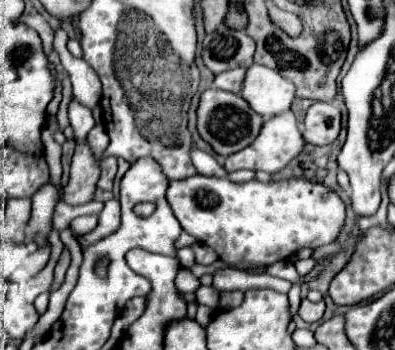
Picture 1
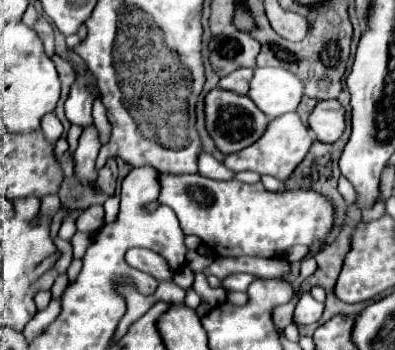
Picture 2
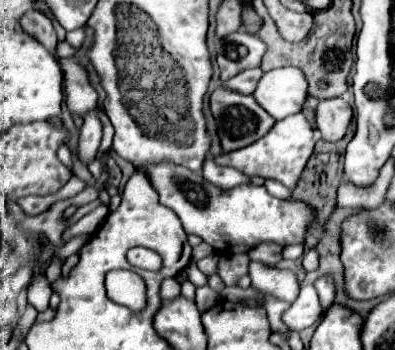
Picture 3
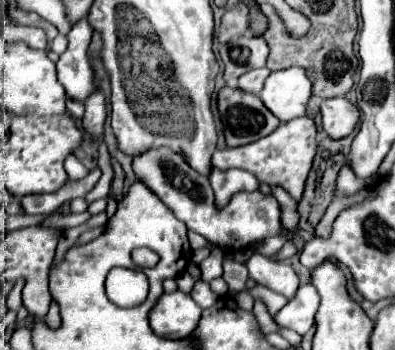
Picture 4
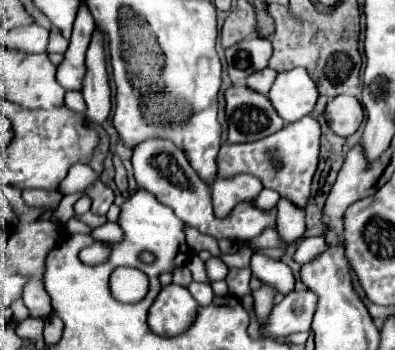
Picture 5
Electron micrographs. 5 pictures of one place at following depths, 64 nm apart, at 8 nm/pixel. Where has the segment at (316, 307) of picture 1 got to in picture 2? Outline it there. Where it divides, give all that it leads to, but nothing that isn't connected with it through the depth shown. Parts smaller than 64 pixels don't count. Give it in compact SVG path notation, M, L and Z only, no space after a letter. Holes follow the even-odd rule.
M302 292L298 304L294 308L294 322L296 324L314 324L320 320L324 310L322 302L316 302L310 292Z

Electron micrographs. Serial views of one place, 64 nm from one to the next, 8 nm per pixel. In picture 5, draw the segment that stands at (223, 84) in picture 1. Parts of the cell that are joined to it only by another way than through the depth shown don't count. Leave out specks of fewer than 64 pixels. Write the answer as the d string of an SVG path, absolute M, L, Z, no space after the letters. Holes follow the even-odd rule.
M264 68L264 70L254 72L252 76L248 76L246 84L248 84L252 90L260 92L260 94L268 94L268 90L272 88L272 80L276 80L276 76L278 76L276 70L272 70L272 68Z

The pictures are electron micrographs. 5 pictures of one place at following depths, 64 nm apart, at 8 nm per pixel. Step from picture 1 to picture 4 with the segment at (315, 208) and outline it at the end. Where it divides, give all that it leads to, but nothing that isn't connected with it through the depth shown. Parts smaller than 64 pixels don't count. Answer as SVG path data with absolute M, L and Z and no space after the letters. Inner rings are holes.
M154 148L142 152L140 156L134 156L132 168L136 178L144 182L174 212L174 216L188 226L188 230L198 232L216 246L242 250L264 238L284 232L280 226L280 208L274 196L266 196L262 192L240 192L226 208L218 210L214 206L214 192L208 178L192 170L182 154L172 152L172 148Z

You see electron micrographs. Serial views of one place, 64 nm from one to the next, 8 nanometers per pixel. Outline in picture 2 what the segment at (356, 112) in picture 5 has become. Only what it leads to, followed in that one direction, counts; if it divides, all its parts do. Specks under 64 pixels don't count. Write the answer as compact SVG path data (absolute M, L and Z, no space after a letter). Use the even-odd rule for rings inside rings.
M338 100L318 102L310 114L310 130L320 142L336 142L346 128L346 110Z

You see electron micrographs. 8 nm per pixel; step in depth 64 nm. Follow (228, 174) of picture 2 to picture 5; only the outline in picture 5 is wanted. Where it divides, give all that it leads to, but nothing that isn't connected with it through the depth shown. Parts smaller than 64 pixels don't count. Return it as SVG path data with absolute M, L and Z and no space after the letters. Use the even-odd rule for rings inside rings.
M238 174L230 180L216 178L216 182L212 184L212 198L214 198L216 216L228 218L236 204L256 198L260 194L260 190L262 190L262 184L250 174Z

